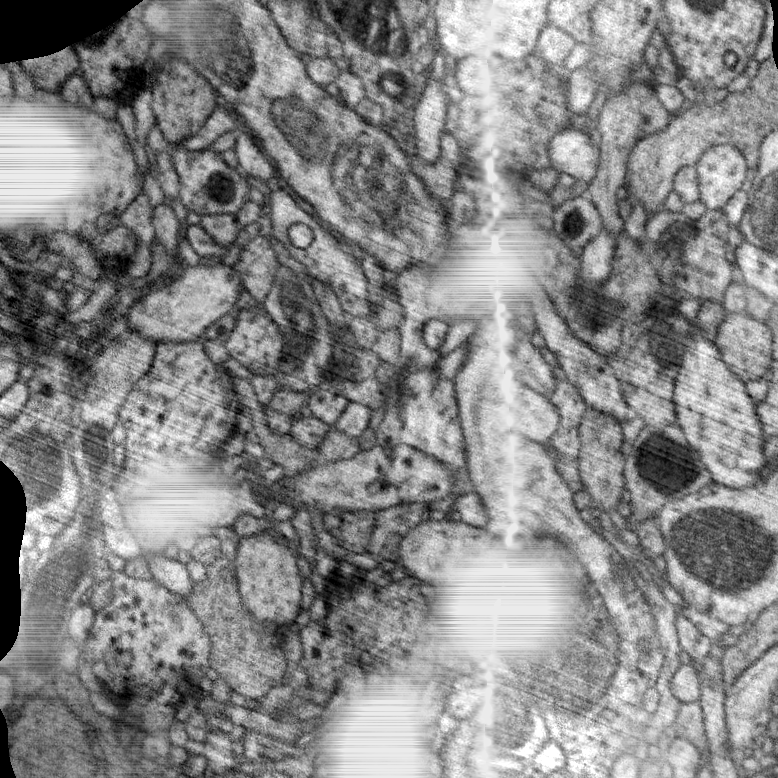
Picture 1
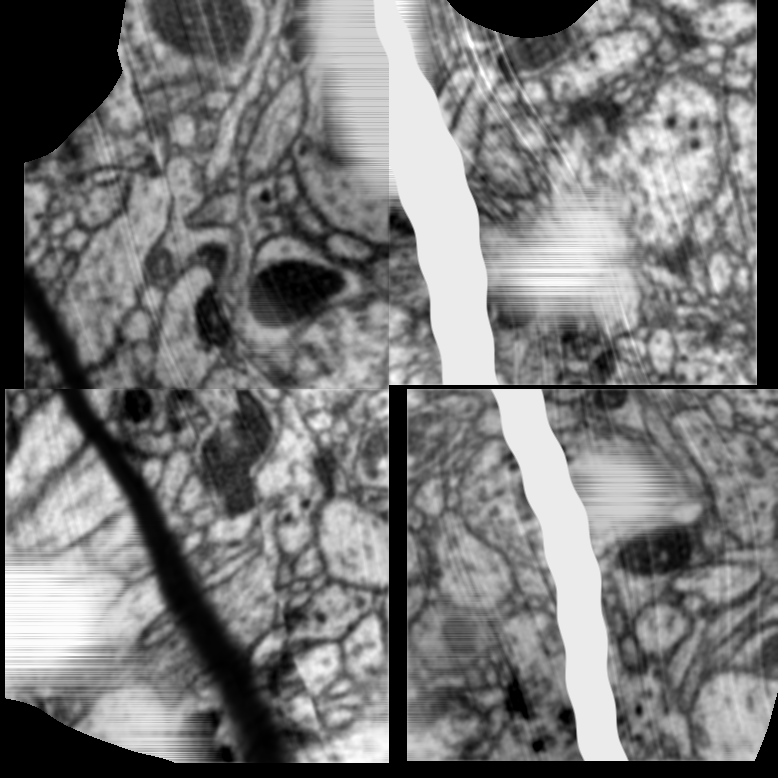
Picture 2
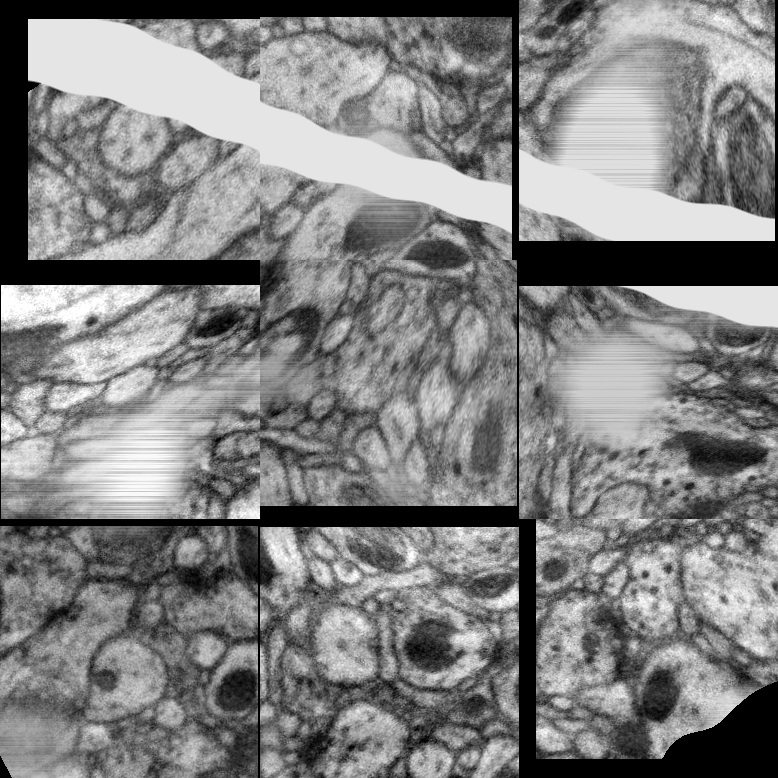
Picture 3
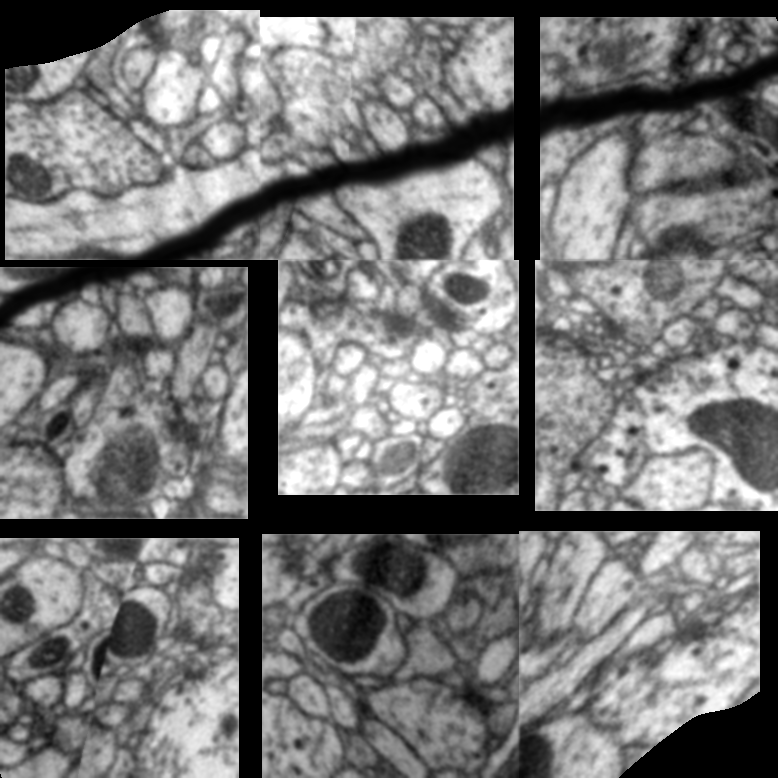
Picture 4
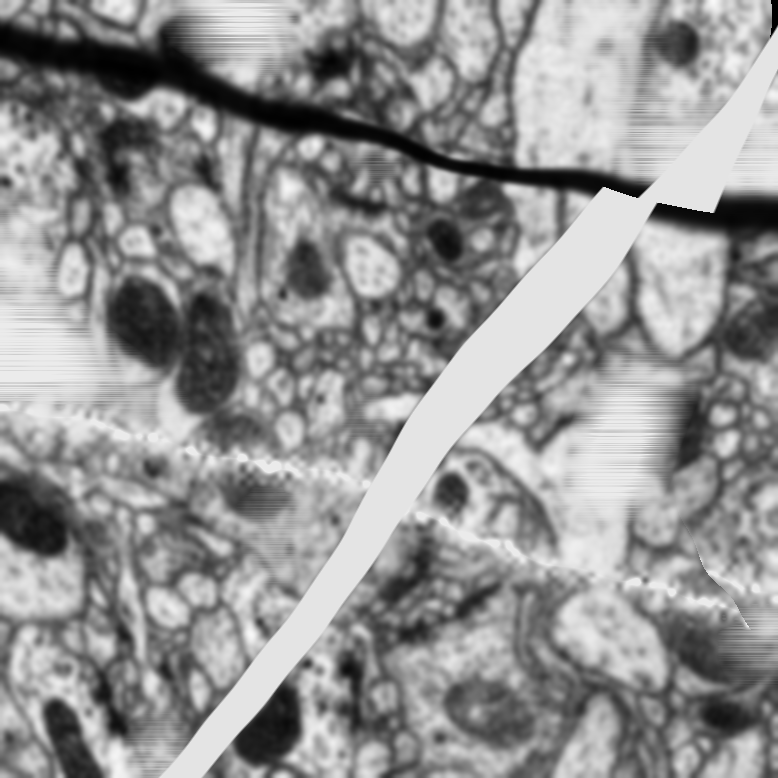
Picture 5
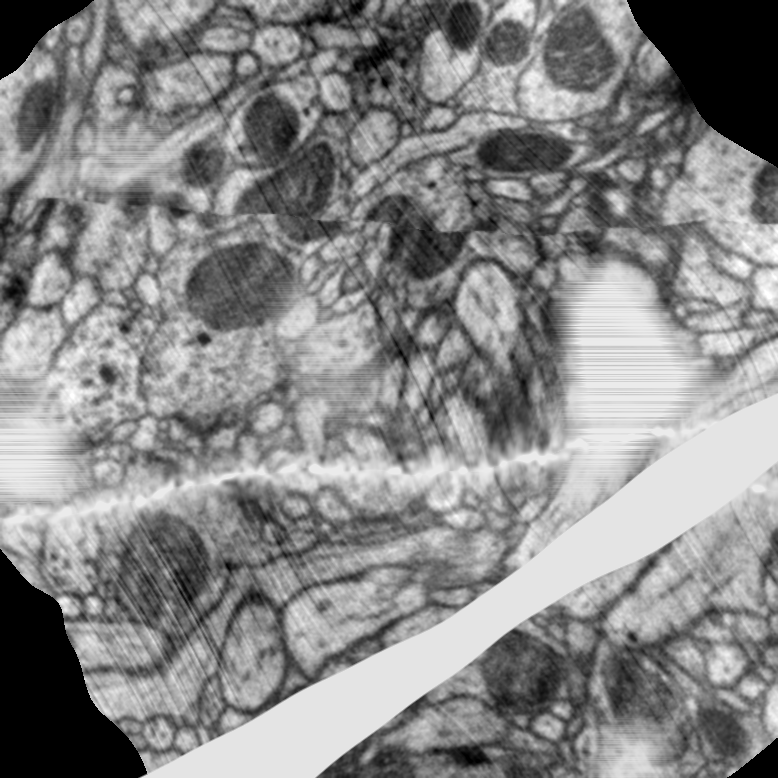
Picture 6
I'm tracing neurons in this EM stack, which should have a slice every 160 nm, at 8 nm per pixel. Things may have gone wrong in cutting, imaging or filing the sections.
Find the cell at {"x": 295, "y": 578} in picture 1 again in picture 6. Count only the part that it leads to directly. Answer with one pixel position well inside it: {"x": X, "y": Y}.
{"x": 28, "y": 347}

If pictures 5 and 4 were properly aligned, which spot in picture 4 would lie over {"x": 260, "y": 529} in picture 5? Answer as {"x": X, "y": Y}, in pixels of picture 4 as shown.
{"x": 552, "y": 463}

